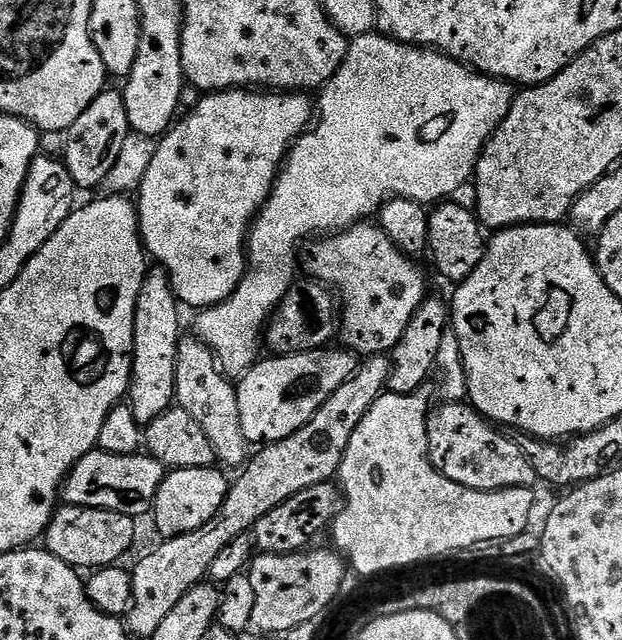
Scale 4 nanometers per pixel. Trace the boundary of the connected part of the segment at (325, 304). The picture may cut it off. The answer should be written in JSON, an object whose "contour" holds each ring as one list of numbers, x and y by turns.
{"contour":[[306,278,306,281,301,284,302,281,290,289,265,329,265,343,274,347,272,352,275,356,300,354,301,352,311,352,317,348,324,348,333,341,330,340,333,336,339,335,340,304,339,301,338,304,334,301,334,296,330,293,333,291,325,283,315,282,310,278]]}

